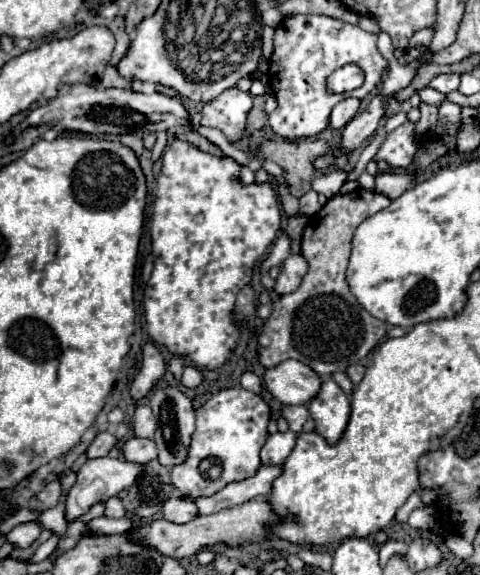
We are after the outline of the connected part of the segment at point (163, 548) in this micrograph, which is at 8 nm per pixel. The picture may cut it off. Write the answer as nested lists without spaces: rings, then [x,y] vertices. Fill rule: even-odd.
[[[250,500],[242,506],[234,506],[234,508],[226,508],[220,510],[216,514],[210,516],[196,516],[194,520],[186,522],[186,524],[174,524],[168,522],[164,518],[154,520],[150,524],[134,524],[134,528],[128,532],[128,540],[134,544],[144,544],[150,546],[152,550],[164,554],[164,556],[176,556],[176,558],[184,558],[184,556],[192,556],[204,548],[212,548],[218,542],[224,542],[228,546],[238,546],[244,542],[256,542],[258,536],[268,536],[266,526],[270,522],[278,520],[276,514],[270,510],[268,500]]]

